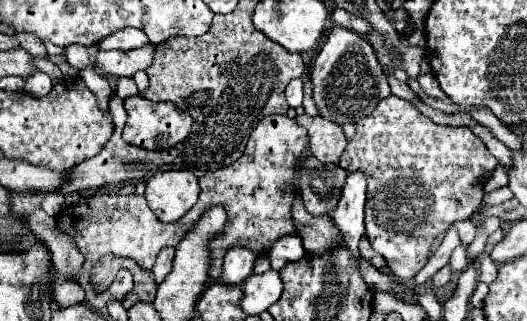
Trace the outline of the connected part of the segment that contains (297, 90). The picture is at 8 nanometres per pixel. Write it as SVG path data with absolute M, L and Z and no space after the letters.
M295 78L290 81L285 90L286 100L290 107L297 108L302 105L304 97L303 88L304 82L302 78Z

